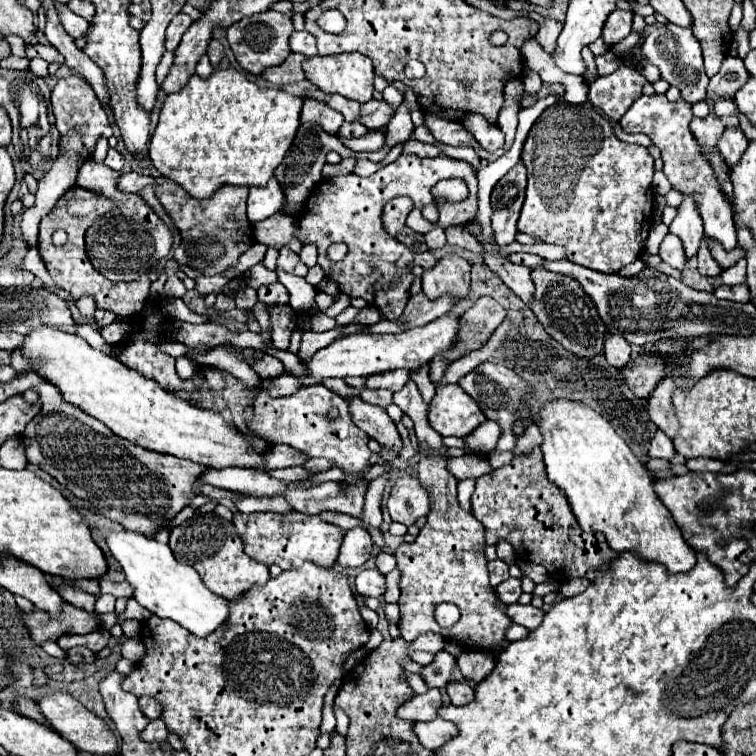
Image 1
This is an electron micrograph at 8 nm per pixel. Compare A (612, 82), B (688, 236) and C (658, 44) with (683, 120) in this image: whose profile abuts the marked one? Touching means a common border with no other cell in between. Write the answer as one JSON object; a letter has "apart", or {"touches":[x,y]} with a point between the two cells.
{"A":{"touches":[629,107]},"B":{"touches":[698,211]},"C":{"touches":[686,100]}}

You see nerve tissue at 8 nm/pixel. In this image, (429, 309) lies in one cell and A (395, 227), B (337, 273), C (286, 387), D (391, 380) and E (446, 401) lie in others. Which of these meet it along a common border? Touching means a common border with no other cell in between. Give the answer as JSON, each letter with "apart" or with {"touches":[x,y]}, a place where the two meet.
{"A":"apart","B":{"touches":[400,314]},"C":{"touches":[404,330]},"D":"apart","E":"apart"}

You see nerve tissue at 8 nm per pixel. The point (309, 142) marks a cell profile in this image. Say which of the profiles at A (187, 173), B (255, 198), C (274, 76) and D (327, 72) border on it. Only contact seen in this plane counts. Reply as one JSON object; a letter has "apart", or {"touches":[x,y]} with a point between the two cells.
{"A":{"touches":[288,150]},"B":{"touches":[281,190]},"C":"apart","D":"apart"}

